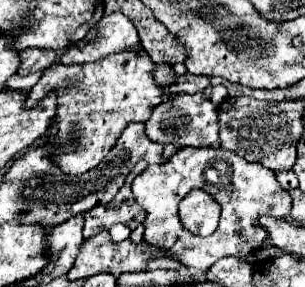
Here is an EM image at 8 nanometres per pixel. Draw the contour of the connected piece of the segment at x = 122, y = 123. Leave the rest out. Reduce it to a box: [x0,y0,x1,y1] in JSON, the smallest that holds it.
[25,47,163,175]

